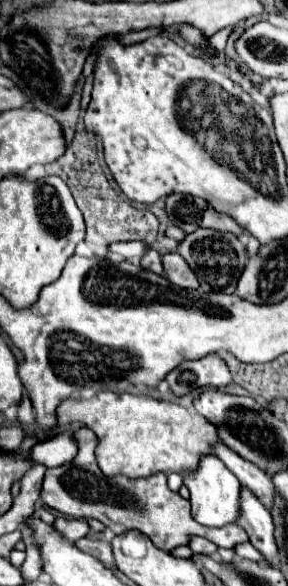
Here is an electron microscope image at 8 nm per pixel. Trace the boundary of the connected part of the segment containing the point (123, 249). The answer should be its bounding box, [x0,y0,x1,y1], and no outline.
[111,241,145,261]

